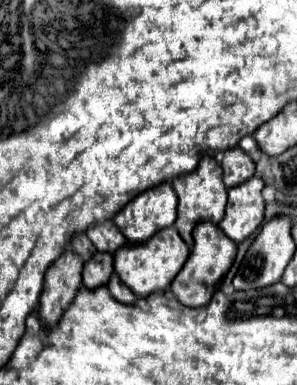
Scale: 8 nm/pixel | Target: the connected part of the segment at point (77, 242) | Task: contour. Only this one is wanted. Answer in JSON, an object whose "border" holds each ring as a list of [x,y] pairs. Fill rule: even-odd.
{"border":[[[76,236],[76,238],[72,238],[70,248],[72,248],[78,256],[82,256],[84,262],[88,262],[92,254],[96,254],[96,248],[92,246],[92,242],[90,242],[86,236]]]}

